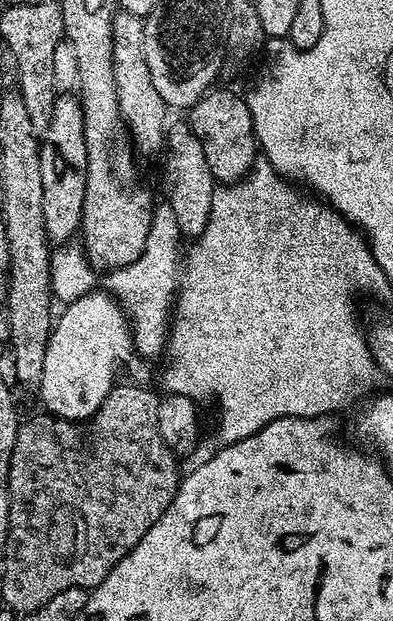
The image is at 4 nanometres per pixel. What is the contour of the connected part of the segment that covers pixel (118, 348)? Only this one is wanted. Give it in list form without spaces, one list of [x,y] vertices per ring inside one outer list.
[[[92,292],[68,303],[63,309],[65,311],[62,312],[61,319],[58,317],[52,323],[49,334],[39,395],[45,405],[42,407],[48,413],[66,418],[69,422],[84,422],[96,414],[103,400],[107,400],[107,396],[113,391],[121,365],[135,354],[130,319],[116,298],[108,292],[102,294],[101,302],[97,302],[97,294]]]

